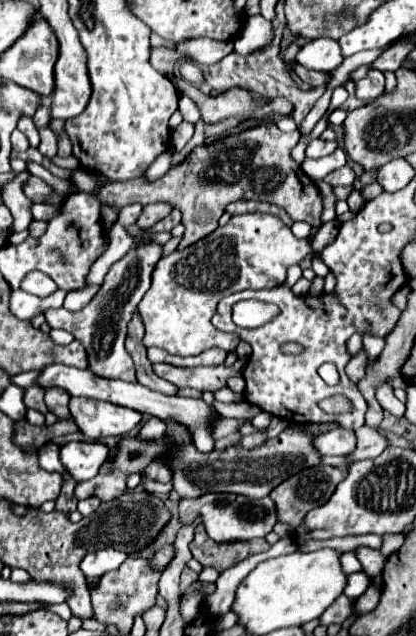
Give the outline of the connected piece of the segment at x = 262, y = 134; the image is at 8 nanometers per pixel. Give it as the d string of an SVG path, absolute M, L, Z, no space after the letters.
M274 121L260 123L238 135L228 135L214 143L194 147L182 163L174 165L156 181L140 177L124 183L108 183L100 189L98 199L106 205L118 205L120 209L130 203L170 203L182 213L182 225L186 227L178 249L186 249L210 235L218 227L218 219L222 217L226 205L244 199L278 205L290 215L290 219L308 221L310 225L318 227L322 225L322 197L314 181L302 175L300 167L290 157L290 149L298 143L298 139L298 131L284 133Z

